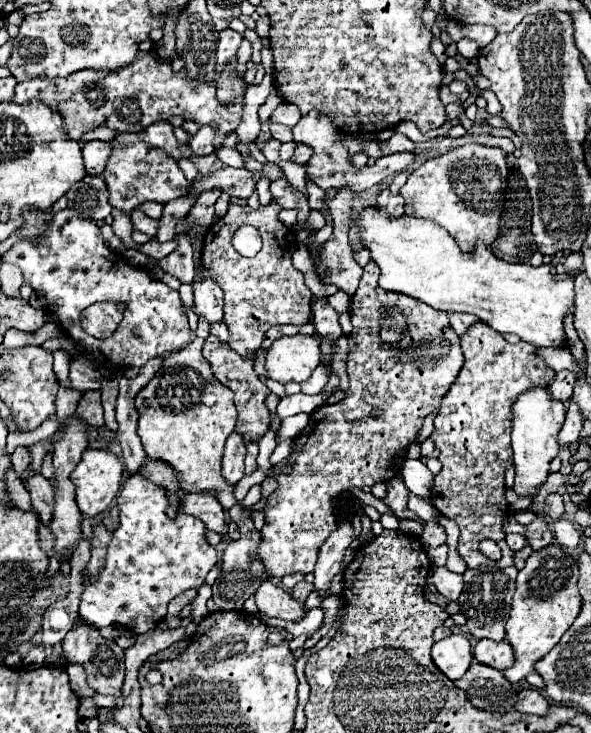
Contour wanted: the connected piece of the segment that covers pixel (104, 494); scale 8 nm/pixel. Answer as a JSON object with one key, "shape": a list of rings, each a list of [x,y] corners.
{"shape":[[[86,449],[76,469],[70,473],[70,481],[76,485],[78,509],[94,517],[108,509],[120,489],[124,467],[120,459],[104,449]]]}

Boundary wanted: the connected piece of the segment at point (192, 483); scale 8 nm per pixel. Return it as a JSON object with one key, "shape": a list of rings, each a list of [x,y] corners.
{"shape":[[[196,337],[186,347],[162,359],[160,371],[134,399],[134,407],[140,415],[136,431],[148,459],[170,465],[184,493],[216,493],[220,505],[230,509],[238,501],[232,493],[234,487],[224,485],[220,465],[224,443],[236,425],[236,407],[232,391],[216,381],[208,361],[204,361],[202,345],[204,339]]]}

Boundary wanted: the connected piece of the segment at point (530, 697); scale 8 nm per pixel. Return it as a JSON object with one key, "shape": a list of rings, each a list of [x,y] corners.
{"shape":[[[522,689],[518,693],[518,701],[516,701],[514,709],[520,713],[528,713],[528,715],[544,715],[550,709],[550,703],[546,701],[546,697],[540,691]]]}

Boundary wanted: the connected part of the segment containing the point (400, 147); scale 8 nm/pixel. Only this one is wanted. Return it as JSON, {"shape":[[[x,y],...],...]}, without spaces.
{"shape":[[[394,133],[392,139],[382,141],[380,147],[382,147],[382,153],[384,155],[392,155],[392,153],[412,153],[416,149],[416,145],[406,135],[402,135],[402,133]]]}

